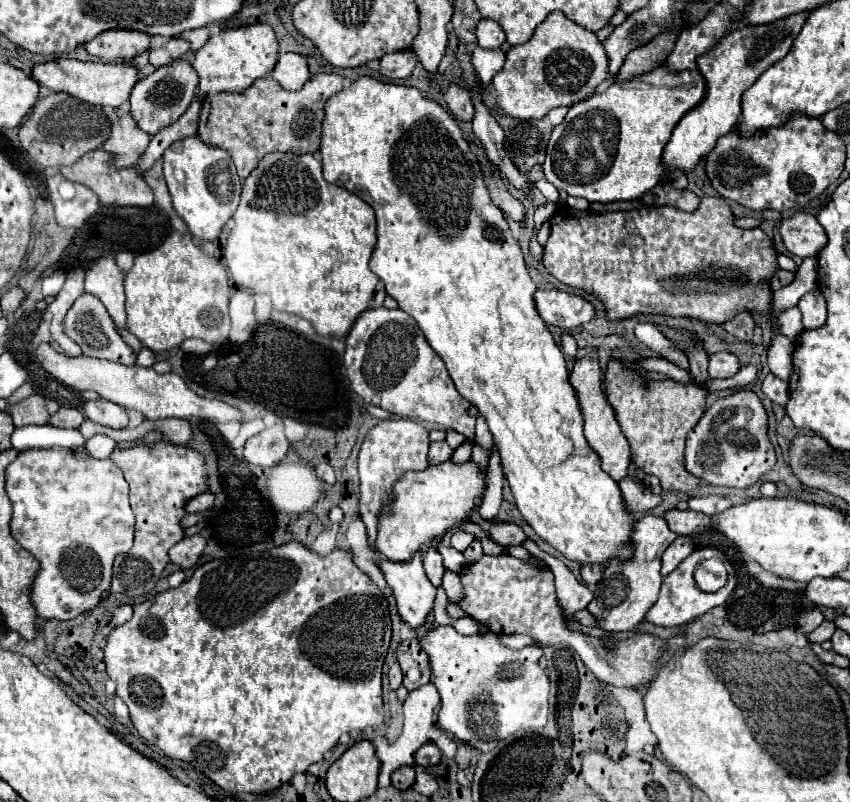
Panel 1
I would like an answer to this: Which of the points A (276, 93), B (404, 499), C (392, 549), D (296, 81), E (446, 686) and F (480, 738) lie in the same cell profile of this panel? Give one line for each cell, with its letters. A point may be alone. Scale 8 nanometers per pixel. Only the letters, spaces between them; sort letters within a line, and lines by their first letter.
A
B C
D
E F

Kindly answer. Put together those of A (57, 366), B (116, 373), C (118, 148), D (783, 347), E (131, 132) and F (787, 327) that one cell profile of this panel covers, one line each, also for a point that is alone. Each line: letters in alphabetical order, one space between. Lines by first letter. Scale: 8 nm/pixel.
A B
C E
D
F

